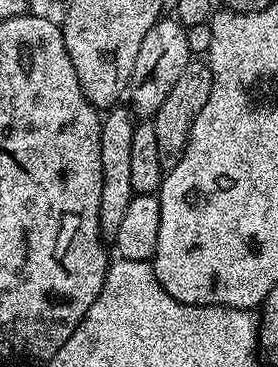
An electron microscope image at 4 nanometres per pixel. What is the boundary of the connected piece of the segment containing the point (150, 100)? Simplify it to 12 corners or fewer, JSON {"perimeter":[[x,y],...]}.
{"perimeter":[[173,17],[147,29],[127,88],[134,116],[156,115],[190,63]]}

